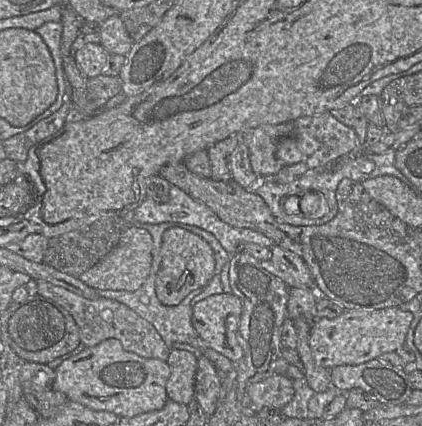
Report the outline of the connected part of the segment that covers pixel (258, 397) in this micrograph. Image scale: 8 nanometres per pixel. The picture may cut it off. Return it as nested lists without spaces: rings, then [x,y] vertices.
[[[273,375],[250,385],[248,393],[255,409],[273,407],[282,409],[294,397],[292,380],[286,375]]]

